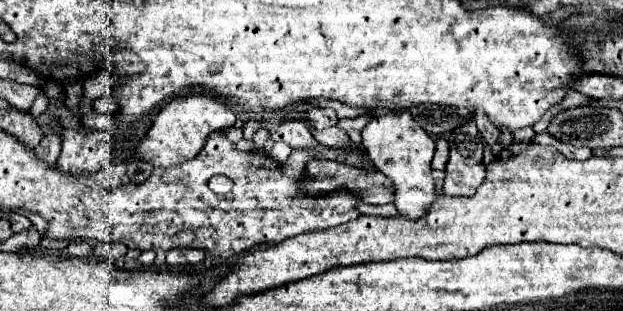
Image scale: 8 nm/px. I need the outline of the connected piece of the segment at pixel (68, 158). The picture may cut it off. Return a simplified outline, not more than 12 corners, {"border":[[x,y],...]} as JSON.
{"border":[[64,129],[56,167],[92,175],[112,161],[108,131]]}

